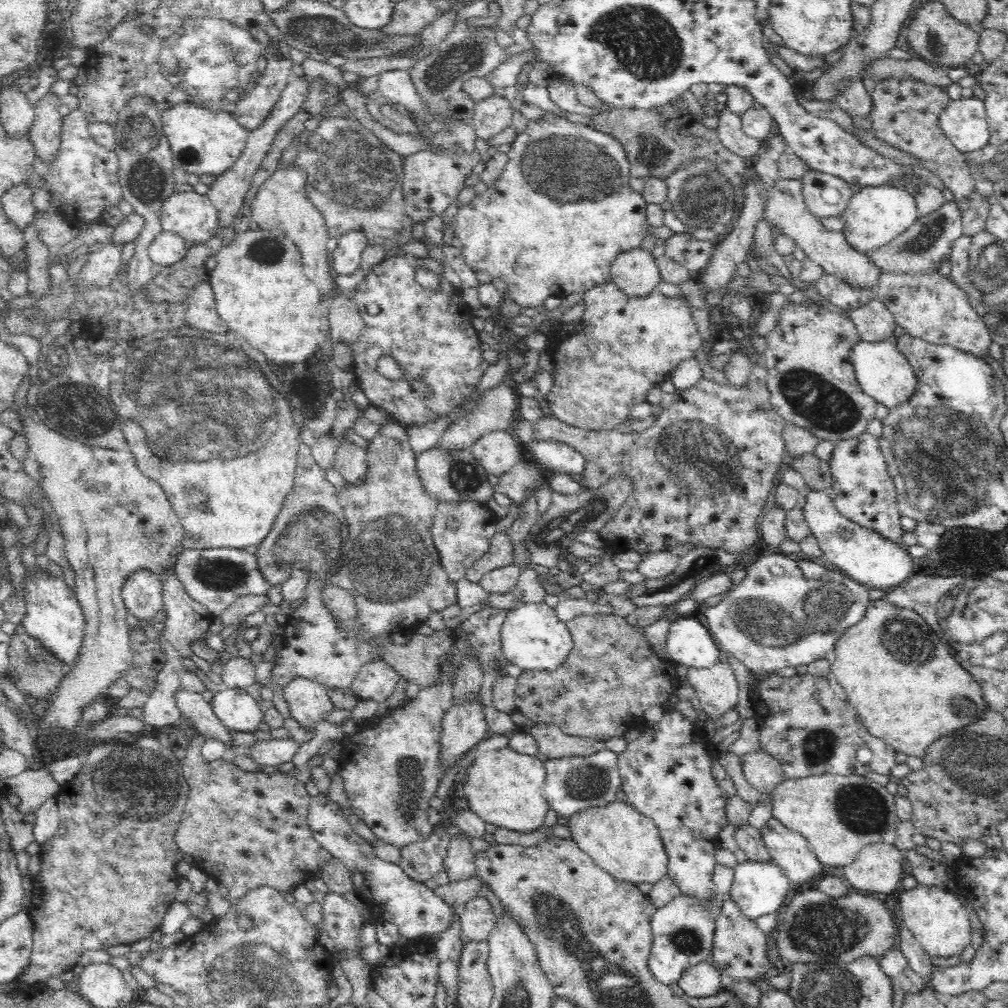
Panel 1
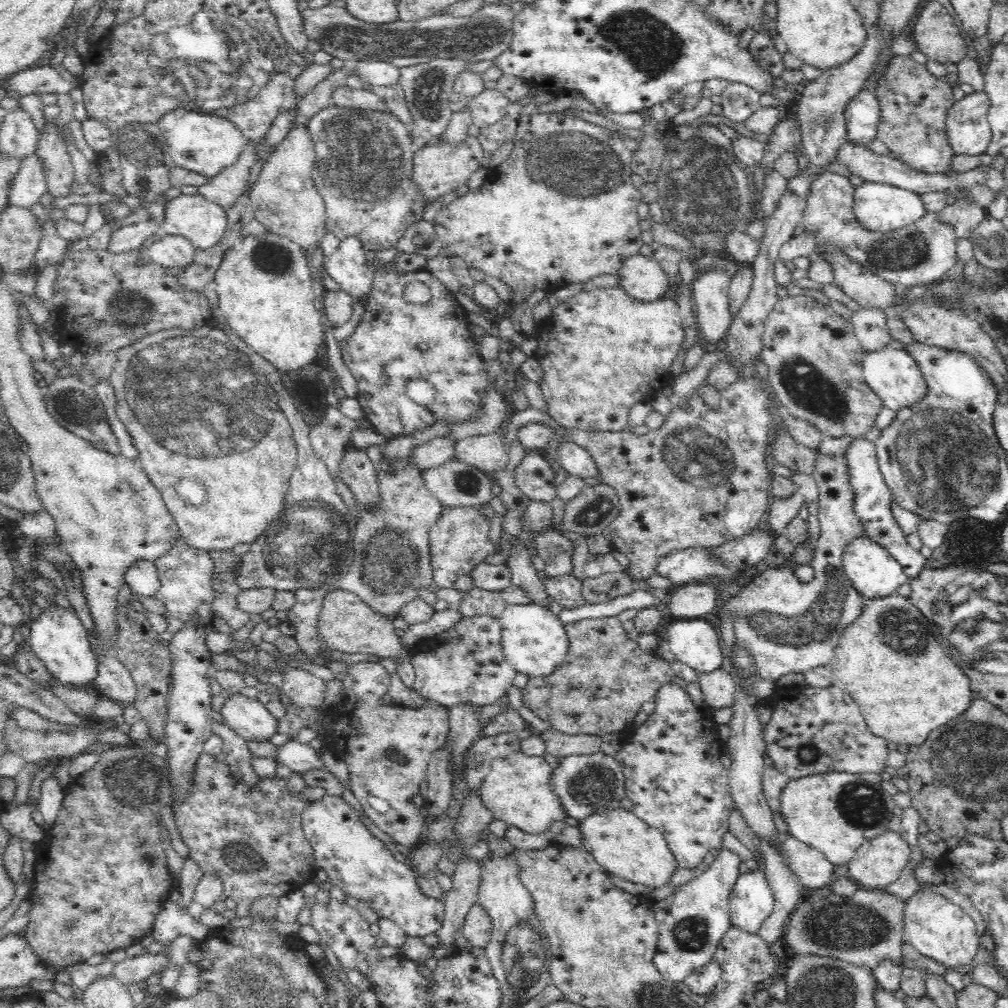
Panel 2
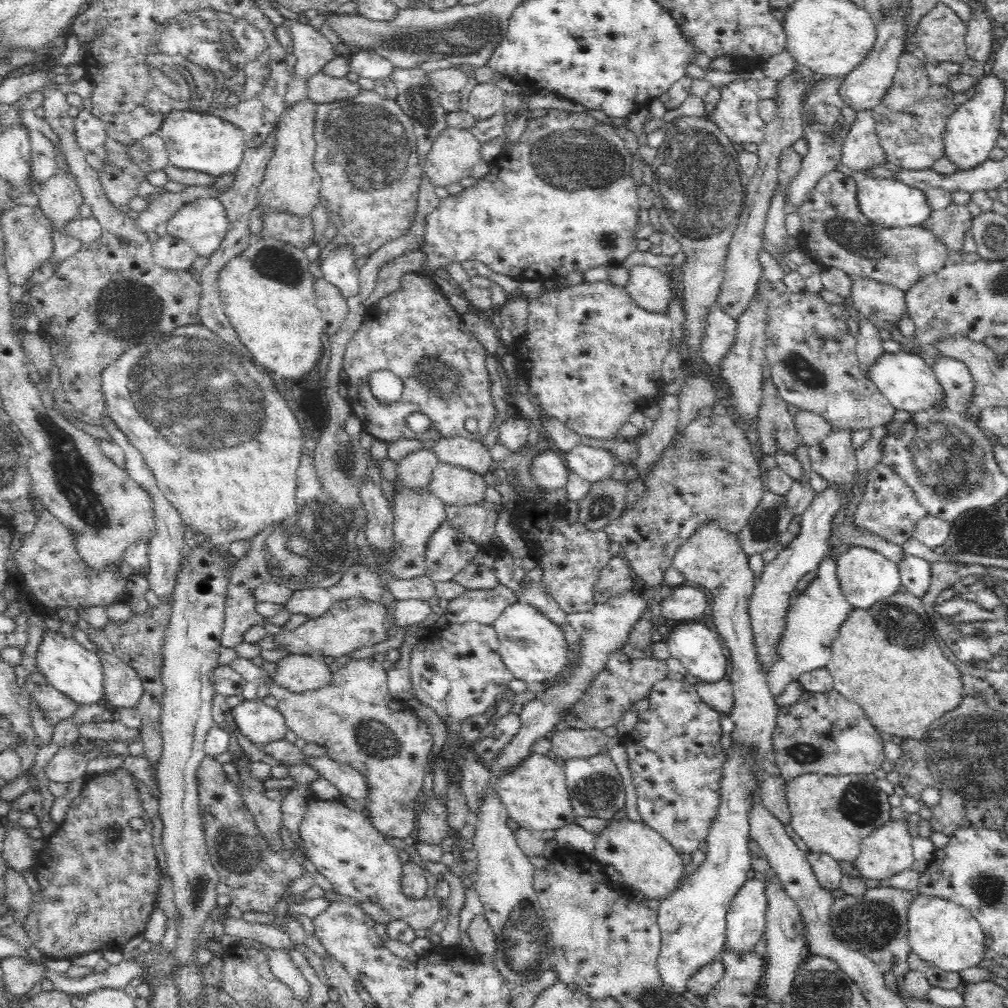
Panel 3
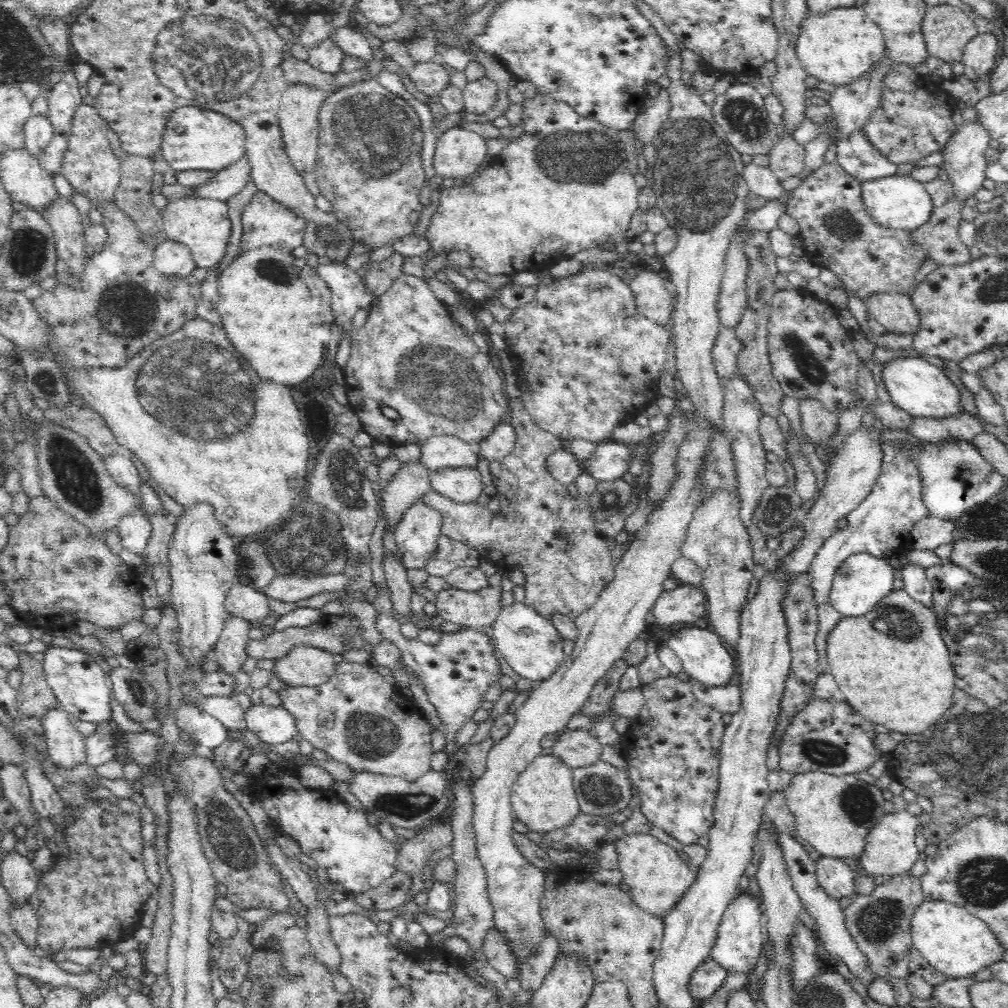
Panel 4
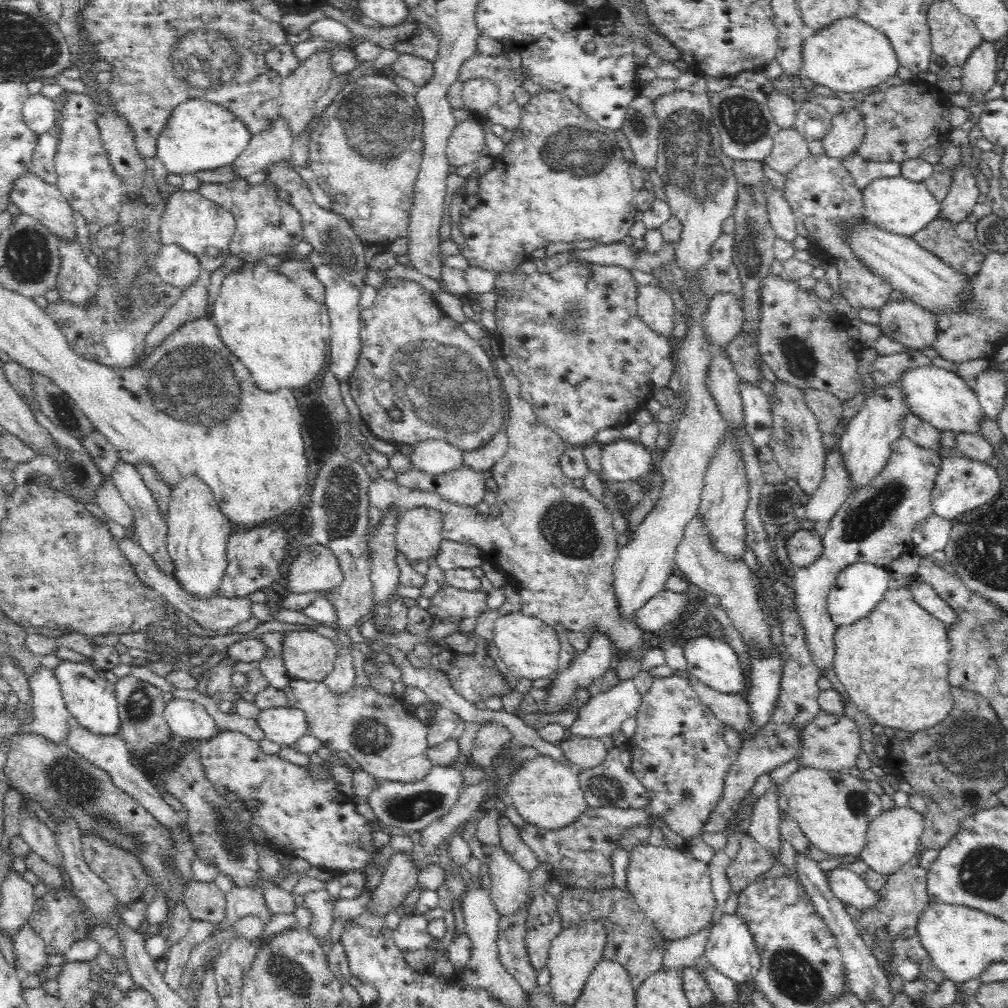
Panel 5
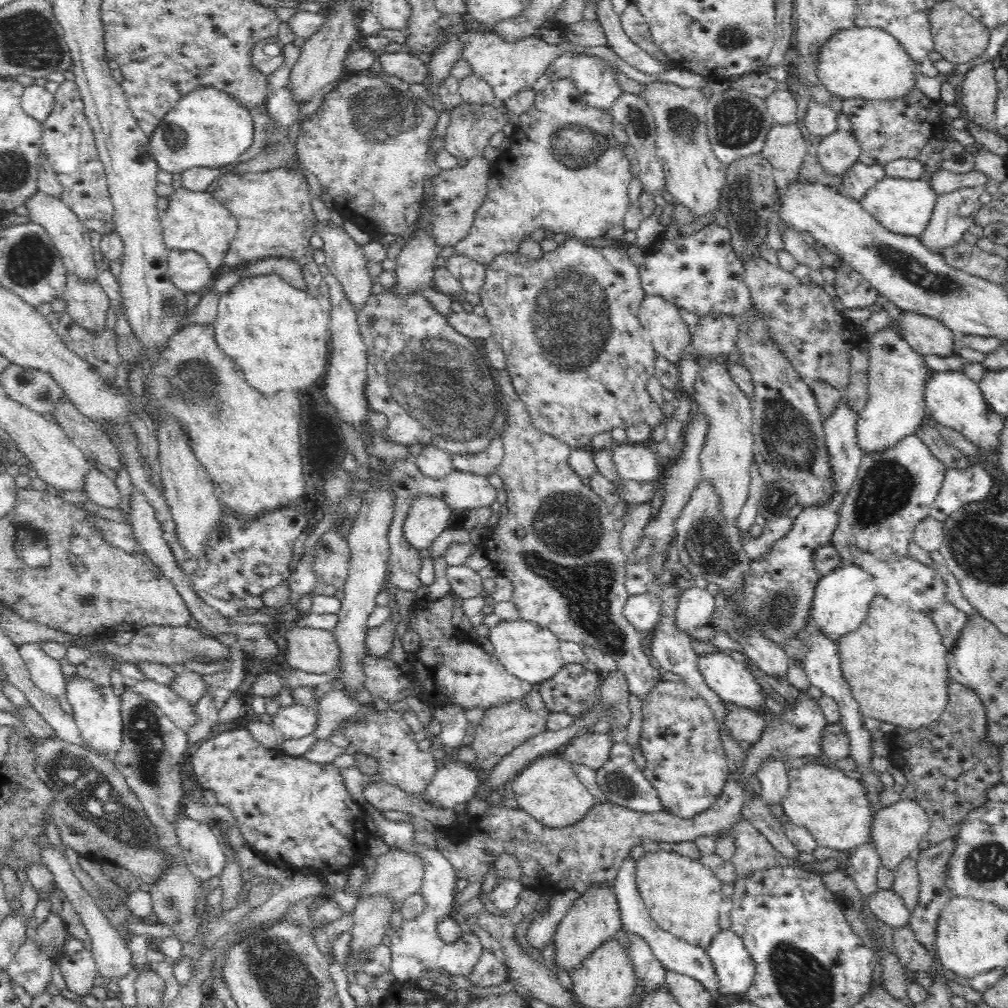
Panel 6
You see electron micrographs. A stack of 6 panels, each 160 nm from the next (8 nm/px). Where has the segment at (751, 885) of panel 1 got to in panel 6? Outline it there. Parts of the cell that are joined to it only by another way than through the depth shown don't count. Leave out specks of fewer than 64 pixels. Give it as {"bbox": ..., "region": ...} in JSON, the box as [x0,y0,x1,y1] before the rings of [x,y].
{"bbox":[707,927,756,995],"region":[[[728,927],[717,932],[707,954],[719,976],[719,992],[742,995],[750,988],[756,965],[735,930]]]}

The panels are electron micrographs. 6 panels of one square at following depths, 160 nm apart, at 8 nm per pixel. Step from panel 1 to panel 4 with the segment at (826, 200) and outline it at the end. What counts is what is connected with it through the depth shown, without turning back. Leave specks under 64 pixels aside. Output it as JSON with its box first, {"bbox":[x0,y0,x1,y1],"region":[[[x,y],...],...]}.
{"bbox":[787,161,930,299],"region":[[[836,161],[825,162],[800,184],[798,190],[790,194],[787,214],[794,217],[800,225],[799,236],[805,256],[810,256],[809,260],[813,264],[834,272],[844,283],[847,292],[853,292],[860,299],[870,296],[872,292],[898,292],[910,295],[916,274],[924,262],[930,259],[930,253],[920,243],[914,243],[912,232],[877,224],[865,210],[861,198],[861,184]]]}

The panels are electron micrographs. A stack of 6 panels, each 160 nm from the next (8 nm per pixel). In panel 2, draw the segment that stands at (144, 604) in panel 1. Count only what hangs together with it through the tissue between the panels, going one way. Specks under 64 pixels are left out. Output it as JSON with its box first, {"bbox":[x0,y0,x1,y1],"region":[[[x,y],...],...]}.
{"bbox":[125,560,161,597],"region":[[[146,560],[136,561],[125,574],[125,583],[128,584],[132,596],[155,597],[161,587],[156,563]]]}

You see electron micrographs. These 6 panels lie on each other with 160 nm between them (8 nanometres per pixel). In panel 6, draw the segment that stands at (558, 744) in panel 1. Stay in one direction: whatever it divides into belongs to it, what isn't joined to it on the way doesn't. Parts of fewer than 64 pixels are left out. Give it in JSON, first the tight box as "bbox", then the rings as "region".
{"bbox":[563,732,614,769],"region":[[[588,732],[566,744],[563,756],[569,762],[584,764],[590,768],[597,769],[608,760],[614,744],[609,734]]]}

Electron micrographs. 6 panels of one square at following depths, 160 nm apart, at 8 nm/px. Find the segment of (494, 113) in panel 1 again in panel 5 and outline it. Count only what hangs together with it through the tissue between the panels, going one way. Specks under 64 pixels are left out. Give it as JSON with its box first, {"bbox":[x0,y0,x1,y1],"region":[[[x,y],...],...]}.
{"bbox":[462,78,502,115],"region":[[[475,78],[463,83],[462,98],[465,108],[485,115],[488,109],[496,107],[502,91],[487,78]]]}

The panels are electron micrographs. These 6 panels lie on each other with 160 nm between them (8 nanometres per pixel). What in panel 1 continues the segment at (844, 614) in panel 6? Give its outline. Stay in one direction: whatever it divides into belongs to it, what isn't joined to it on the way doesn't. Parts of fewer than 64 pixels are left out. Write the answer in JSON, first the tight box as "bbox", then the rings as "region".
{"bbox":[802,490,917,590],"region":[[[806,490],[805,493],[807,501],[802,509],[808,528],[820,547],[821,562],[838,569],[868,589],[890,590],[893,585],[900,585],[914,575],[917,561],[908,554],[906,548],[884,538],[874,529],[864,528],[848,520],[838,512],[833,497],[827,492]]]}

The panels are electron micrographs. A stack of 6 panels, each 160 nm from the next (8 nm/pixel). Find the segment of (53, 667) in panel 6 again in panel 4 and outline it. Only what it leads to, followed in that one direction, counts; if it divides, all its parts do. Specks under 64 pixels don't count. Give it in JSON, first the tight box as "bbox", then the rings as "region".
{"bbox":[44,709,87,768],"region":[[[63,709],[50,710],[44,718],[45,742],[49,759],[56,767],[76,768],[87,762],[86,738],[73,726]]]}

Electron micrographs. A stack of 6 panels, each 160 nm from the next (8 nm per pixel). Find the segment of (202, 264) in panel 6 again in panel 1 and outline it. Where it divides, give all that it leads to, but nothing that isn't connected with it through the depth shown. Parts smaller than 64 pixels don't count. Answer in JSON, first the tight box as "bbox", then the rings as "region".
{"bbox":[147,230,187,267],"region":[[[162,230],[147,249],[149,258],[160,267],[178,263],[187,255],[185,240],[172,232]]]}

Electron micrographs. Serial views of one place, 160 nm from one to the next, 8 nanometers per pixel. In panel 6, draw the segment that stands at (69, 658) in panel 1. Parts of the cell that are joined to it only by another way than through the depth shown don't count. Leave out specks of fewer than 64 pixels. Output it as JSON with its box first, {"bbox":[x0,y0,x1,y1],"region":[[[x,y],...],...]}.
{"bbox":[65,674,123,756],"region":[[[74,674],[65,680],[65,696],[74,710],[76,725],[82,733],[82,739],[98,753],[110,753],[115,756],[123,744],[123,719],[121,699],[114,694],[111,685],[98,685],[96,681]]]}

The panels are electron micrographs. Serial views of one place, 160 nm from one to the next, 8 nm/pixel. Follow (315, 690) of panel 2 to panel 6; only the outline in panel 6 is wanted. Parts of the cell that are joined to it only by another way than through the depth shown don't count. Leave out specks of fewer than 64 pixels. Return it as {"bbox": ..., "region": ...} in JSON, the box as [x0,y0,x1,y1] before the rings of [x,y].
{"bbox":[285,627,341,675],"region":[[[296,627],[287,630],[285,636],[288,644],[285,655],[286,664],[291,670],[301,670],[313,675],[328,675],[339,663],[341,650],[332,631],[311,627]]]}

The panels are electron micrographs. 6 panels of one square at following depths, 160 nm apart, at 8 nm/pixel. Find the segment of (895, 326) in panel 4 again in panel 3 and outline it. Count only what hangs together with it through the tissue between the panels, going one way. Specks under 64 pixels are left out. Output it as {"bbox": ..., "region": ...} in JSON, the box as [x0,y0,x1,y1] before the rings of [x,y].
{"bbox":[846,276,907,323],"region":[[[848,276],[848,281],[852,281],[852,288],[847,288],[846,295],[859,315],[877,323],[897,323],[907,311],[905,292],[896,286],[860,276]]]}

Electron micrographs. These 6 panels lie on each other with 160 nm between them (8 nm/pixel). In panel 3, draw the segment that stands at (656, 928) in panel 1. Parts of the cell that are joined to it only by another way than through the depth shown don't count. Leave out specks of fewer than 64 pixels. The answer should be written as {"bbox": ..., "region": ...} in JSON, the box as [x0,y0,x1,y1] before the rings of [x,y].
{"bbox":[657,747,756,995],"region":[[[733,747],[723,766],[722,806],[708,833],[705,861],[694,874],[685,877],[677,891],[659,902],[657,921],[662,945],[657,967],[664,985],[674,993],[686,995],[688,979],[703,966],[714,962],[725,948],[726,916],[732,899],[748,879],[746,872],[751,867],[748,814],[753,806],[751,792],[754,786],[756,783],[750,779],[750,767],[744,765],[742,751]]]}

